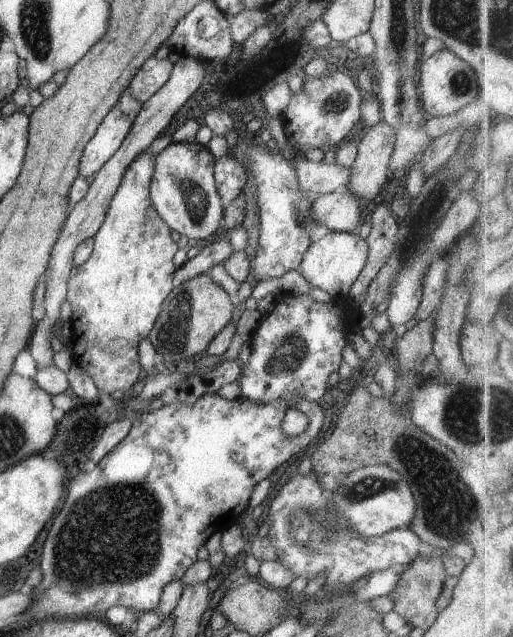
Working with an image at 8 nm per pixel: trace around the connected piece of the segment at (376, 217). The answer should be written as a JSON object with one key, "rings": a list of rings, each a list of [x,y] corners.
{"rings":[[[379,205],[371,215],[371,231],[366,239],[368,260],[348,293],[348,297],[358,304],[365,301],[370,283],[396,248],[399,220],[392,210],[385,205]]]}

